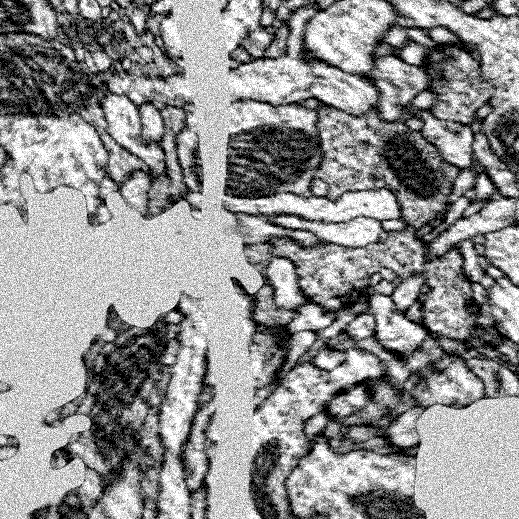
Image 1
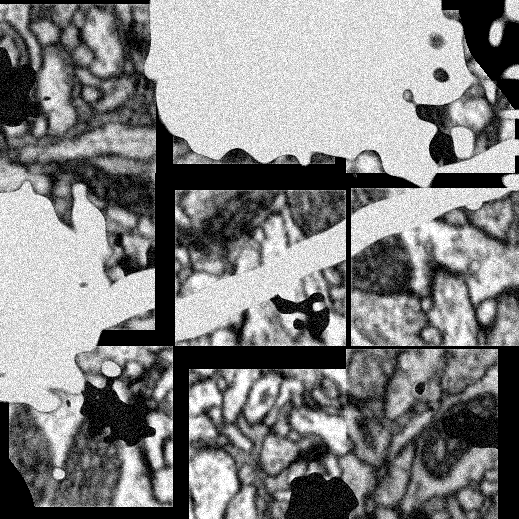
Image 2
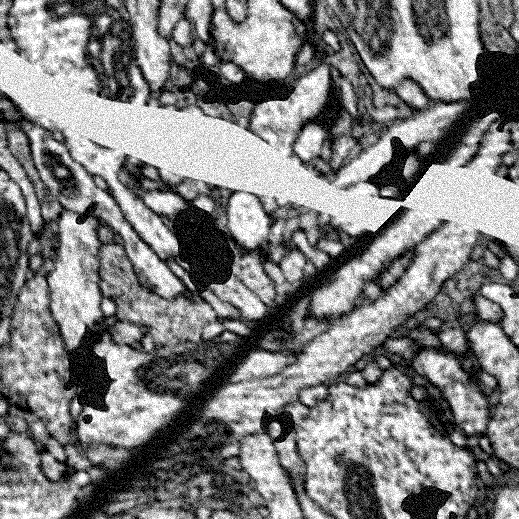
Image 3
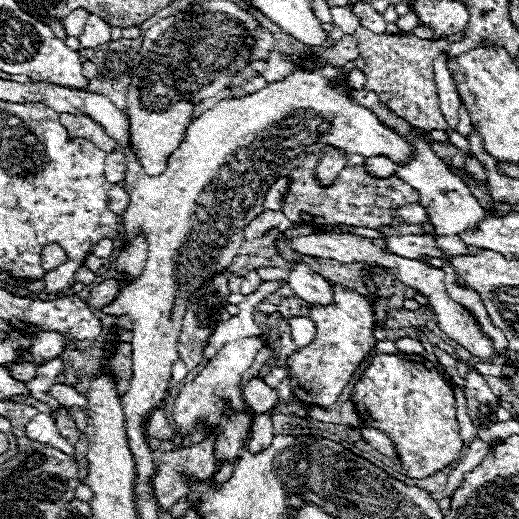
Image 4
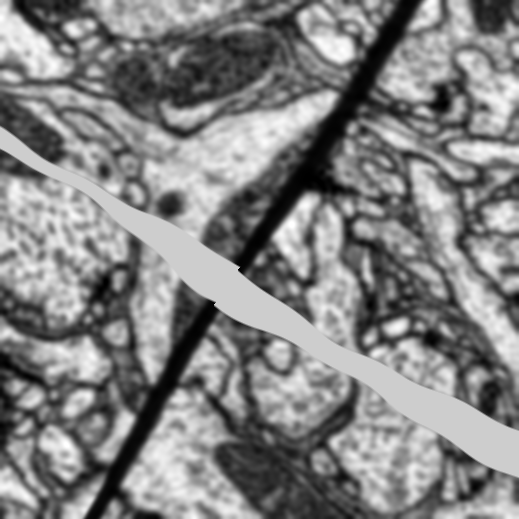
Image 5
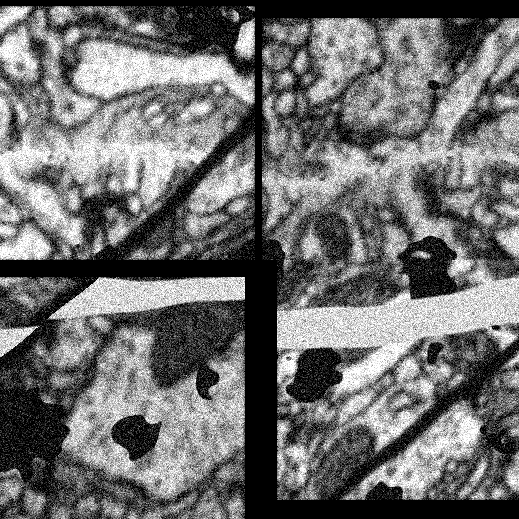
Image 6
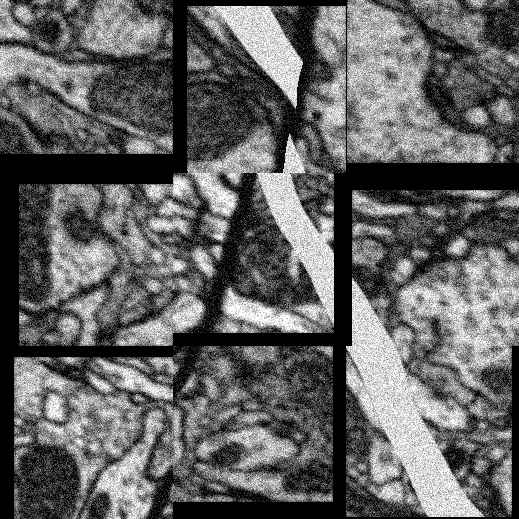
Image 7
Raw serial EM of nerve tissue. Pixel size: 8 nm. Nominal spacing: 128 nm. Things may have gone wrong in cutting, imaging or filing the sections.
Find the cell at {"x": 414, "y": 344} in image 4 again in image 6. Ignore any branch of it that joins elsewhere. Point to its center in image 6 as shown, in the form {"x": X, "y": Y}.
{"x": 131, "y": 180}

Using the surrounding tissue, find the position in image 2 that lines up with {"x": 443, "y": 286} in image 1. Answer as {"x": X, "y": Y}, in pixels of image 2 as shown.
{"x": 304, "y": 449}

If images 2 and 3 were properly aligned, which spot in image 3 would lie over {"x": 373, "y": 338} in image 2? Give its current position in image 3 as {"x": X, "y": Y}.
{"x": 158, "y": 306}

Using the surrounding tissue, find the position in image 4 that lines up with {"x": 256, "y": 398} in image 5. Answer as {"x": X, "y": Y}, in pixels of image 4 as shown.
{"x": 286, "y": 376}

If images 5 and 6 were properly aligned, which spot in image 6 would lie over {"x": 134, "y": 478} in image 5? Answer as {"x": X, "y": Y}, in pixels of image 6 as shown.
{"x": 179, "y": 453}

